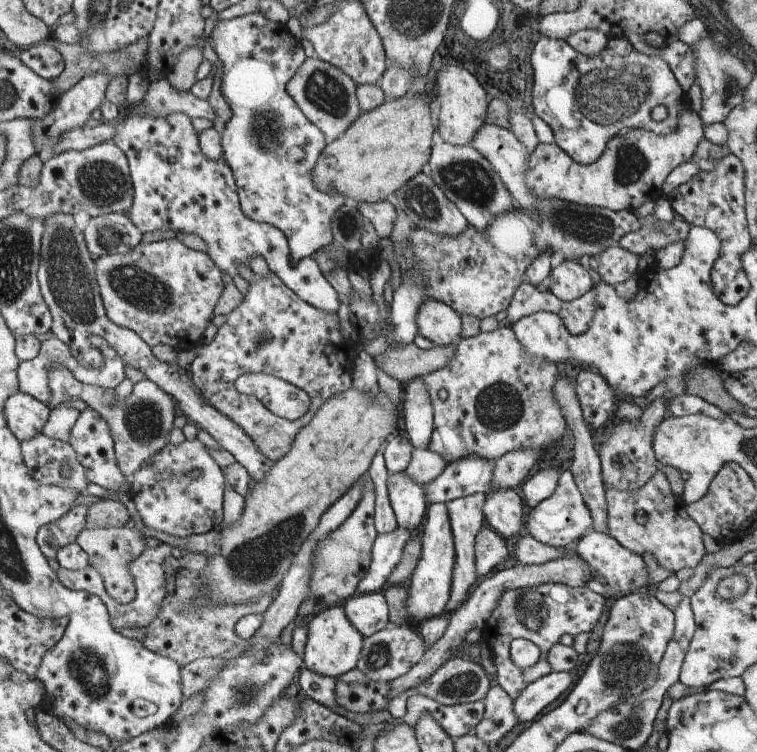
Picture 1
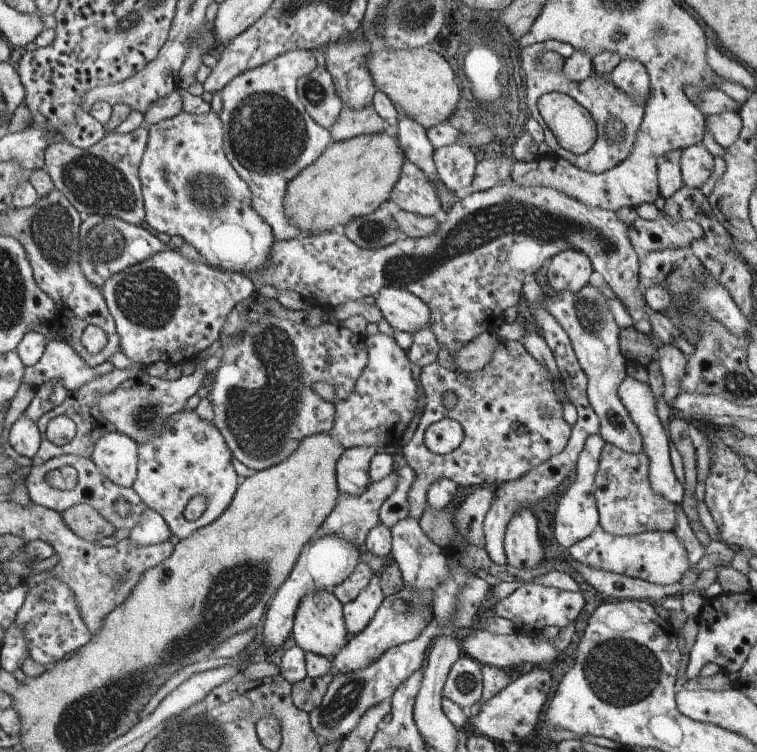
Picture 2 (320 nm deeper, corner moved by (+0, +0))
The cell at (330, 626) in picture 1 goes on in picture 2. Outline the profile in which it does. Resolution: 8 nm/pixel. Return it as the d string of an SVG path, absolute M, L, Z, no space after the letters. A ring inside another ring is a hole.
M318 591L306 593L300 602L293 622L294 640L303 651L310 651L327 659L340 652L351 640L351 634L345 625L344 604L333 592Z

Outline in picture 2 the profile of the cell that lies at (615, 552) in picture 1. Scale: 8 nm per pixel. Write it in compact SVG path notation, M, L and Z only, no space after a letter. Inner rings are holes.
M598 525L590 536L573 544L569 554L574 561L590 568L642 579L655 585L674 584L691 568L688 551L674 531L646 531L632 536L618 536Z

